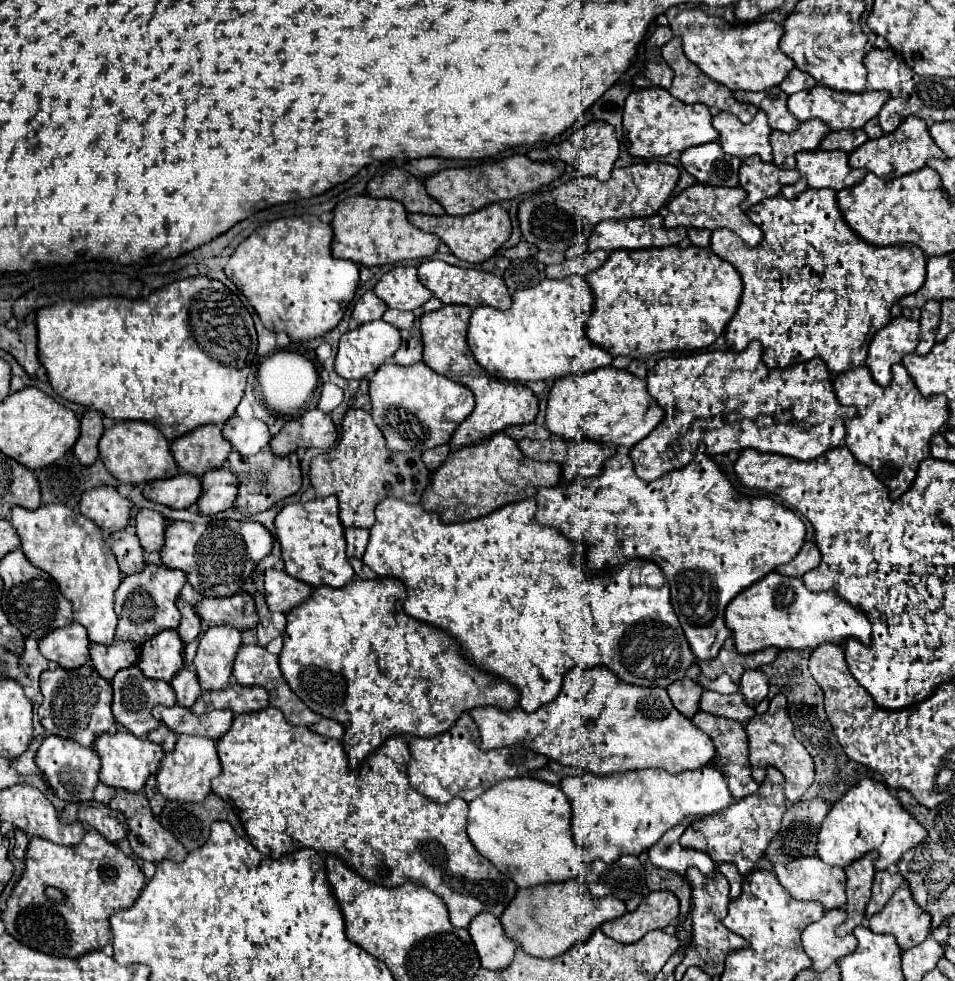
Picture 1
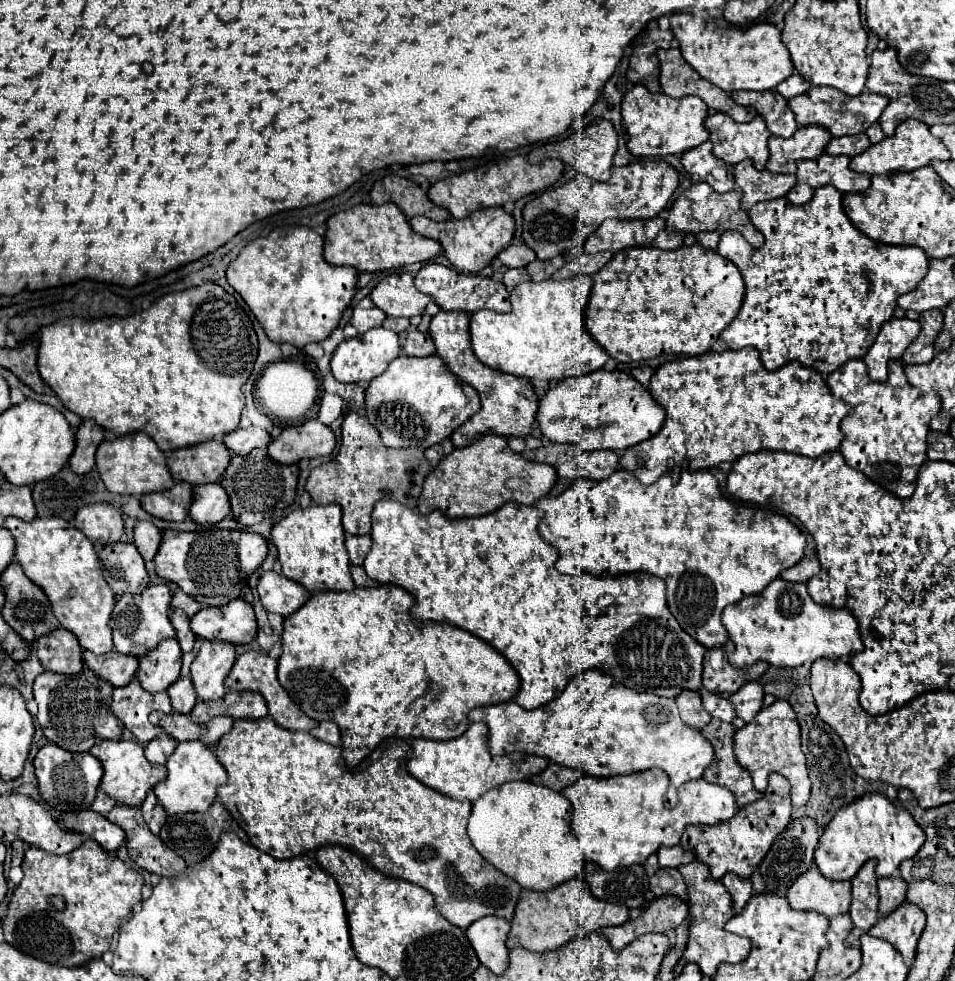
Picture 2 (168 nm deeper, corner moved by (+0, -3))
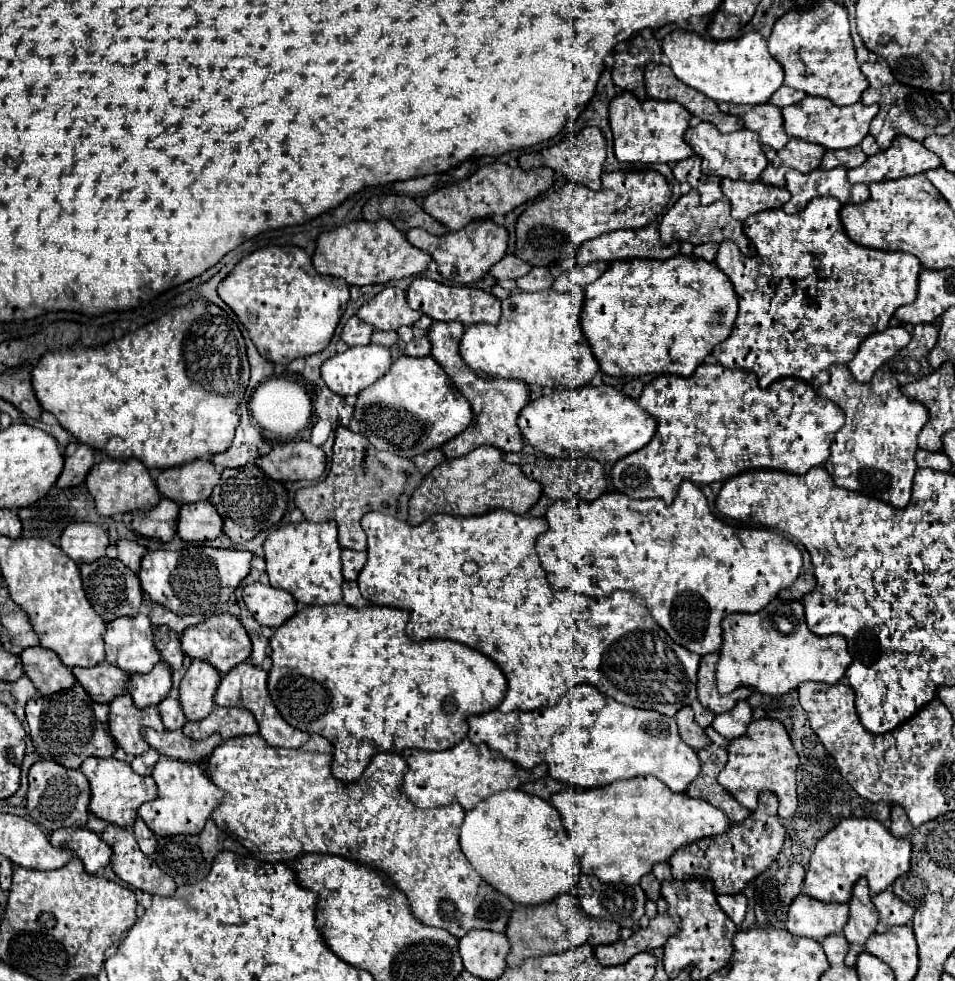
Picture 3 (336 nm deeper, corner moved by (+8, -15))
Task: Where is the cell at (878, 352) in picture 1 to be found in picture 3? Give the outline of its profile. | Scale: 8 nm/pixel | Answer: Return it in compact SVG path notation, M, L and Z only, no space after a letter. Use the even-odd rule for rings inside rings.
M889 327L881 333L873 333L861 343L857 355L849 361L847 367L859 383L869 383L873 373L909 341L911 333L907 333L903 327Z

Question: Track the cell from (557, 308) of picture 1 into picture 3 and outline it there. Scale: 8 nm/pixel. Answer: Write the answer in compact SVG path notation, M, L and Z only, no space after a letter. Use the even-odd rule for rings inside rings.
M571 287L567 293L557 293L553 289L539 293L513 293L503 301L499 325L475 323L465 329L461 339L463 361L481 377L519 379L527 385L539 387L589 385L599 371L599 365L579 323L583 295L583 287Z

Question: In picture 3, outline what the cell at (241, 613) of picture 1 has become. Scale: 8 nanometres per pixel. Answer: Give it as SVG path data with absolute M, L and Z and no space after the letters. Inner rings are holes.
M221 613L221 615L213 615L209 619L205 619L199 625L187 627L181 635L181 647L185 651L185 655L189 657L197 657L203 659L207 663L211 663L221 675L225 675L229 669L233 669L235 665L243 663L245 659L249 659L251 655L251 641L249 635L245 631L245 627L241 625L241 621L231 615L231 613Z

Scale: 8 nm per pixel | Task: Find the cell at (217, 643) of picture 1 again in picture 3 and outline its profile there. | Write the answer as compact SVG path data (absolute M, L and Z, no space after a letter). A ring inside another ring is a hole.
M193 659L191 667L181 679L181 689L179 689L181 691L179 701L189 721L201 721L213 711L215 707L213 695L217 691L219 679L221 679L219 671L213 669L207 661Z

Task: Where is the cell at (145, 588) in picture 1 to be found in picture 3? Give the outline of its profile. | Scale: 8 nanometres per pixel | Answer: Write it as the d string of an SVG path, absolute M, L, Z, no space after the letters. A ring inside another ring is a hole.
M147 615L117 617L103 635L107 661L127 673L149 673L161 659Z

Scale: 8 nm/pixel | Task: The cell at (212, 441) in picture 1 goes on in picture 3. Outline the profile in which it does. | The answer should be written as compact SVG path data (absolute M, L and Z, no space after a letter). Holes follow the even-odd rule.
M197 459L179 467L163 469L157 477L157 487L163 497L177 503L207 501L211 489L219 481L219 471L207 459Z

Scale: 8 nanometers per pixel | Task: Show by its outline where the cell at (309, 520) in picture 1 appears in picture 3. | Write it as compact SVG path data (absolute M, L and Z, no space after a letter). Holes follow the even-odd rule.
M289 523L271 531L263 543L267 575L273 587L289 591L299 603L305 605L329 605L341 603L343 573L341 573L341 547L337 543L337 523Z

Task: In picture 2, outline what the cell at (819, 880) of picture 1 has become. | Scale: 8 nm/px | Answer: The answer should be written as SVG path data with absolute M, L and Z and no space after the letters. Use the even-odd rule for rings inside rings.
M811 867L789 887L787 901L797 911L817 911L831 919L849 911L851 881L829 881Z

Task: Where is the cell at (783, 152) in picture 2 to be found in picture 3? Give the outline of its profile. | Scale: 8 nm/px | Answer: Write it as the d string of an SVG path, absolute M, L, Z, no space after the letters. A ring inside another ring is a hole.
M791 139L781 151L775 151L771 147L763 147L763 151L769 165L761 173L761 181L767 185L785 187L785 173L789 169L797 169L801 173L817 169L825 153L825 147L801 139Z

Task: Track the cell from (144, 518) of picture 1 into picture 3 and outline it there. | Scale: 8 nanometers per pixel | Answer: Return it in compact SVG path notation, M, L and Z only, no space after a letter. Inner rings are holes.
M121 539L117 543L117 553L119 553L117 559L121 563L125 563L133 573L137 573L139 567L141 567L141 559L147 553L147 549L143 545L139 545L137 541L125 541L125 539Z

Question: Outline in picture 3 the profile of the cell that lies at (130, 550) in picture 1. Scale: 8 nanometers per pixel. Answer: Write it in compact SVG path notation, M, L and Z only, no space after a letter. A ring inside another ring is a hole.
M97 559L93 563L85 563L81 565L81 579L83 579L83 587L85 593L93 605L93 609L103 617L105 623L123 617L123 615L137 615L139 613L139 605L141 605L141 585L139 585L139 577L129 571L119 559Z

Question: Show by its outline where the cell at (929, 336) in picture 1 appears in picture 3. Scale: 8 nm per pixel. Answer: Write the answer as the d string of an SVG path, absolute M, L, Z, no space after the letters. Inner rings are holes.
M927 323L925 325L915 325L915 331L913 331L913 337L911 337L909 345L903 347L887 363L889 369L891 369L891 373L899 381L899 385L923 379L925 375L929 375L933 371L929 367L927 355L935 347L937 337L939 337L937 327L927 325Z

